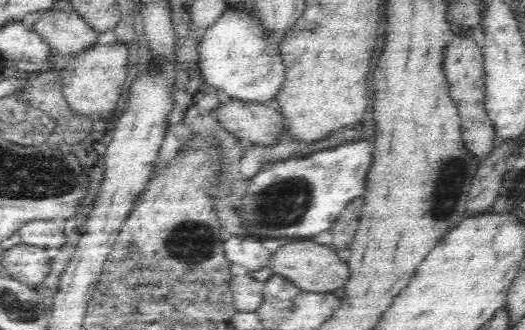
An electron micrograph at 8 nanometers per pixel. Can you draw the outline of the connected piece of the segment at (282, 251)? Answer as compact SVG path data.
M297 241L287 243L273 253L269 267L273 273L287 278L295 287L309 293L341 294L349 281L347 262L339 257L331 246L313 243L313 241Z

